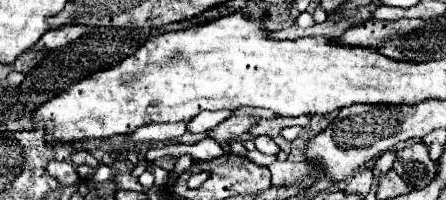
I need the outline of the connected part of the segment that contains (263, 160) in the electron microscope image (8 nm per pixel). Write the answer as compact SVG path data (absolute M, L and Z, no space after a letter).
M257 149L249 151L247 158L249 158L249 160L251 160L253 163L265 167L268 167L271 162L275 162L275 160L277 160L277 156L271 156L271 154L263 154Z

